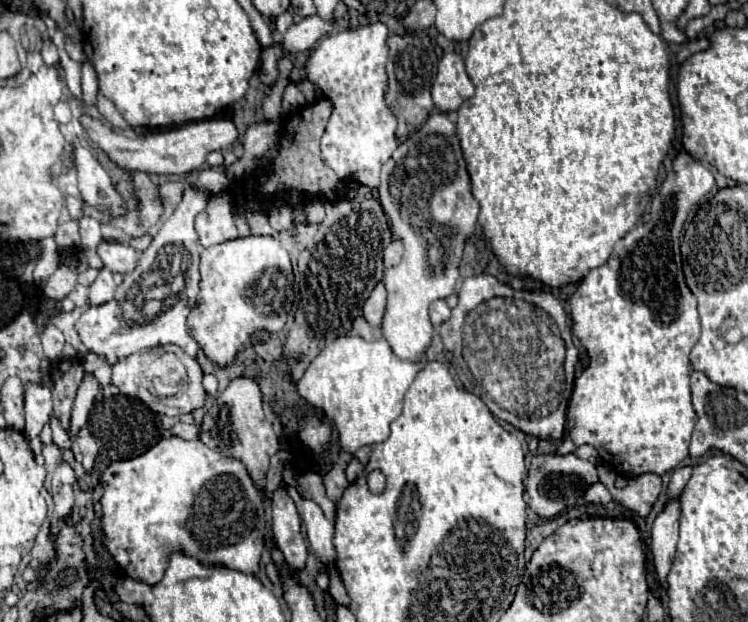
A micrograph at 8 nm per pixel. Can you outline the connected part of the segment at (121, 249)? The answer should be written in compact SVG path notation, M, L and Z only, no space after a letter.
M102 241L98 245L98 255L100 255L106 269L110 269L112 273L126 275L126 273L134 271L134 267L138 265L138 261L142 257L142 251L138 251L138 249L130 247L130 245Z

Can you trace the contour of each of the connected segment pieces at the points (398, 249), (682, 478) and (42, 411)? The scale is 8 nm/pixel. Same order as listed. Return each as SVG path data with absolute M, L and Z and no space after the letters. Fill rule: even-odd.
M392 241L386 249L384 249L384 265L386 267L392 267L392 265L398 265L400 259L402 259L402 241Z
M692 465L678 467L678 469L674 471L674 475L672 475L672 479L670 479L670 485L668 485L668 497L678 497L678 495L684 491L684 487L686 487L690 475L692 475Z
M24 383L24 411L26 411L26 433L28 437L40 435L44 423L52 413L52 391L44 383Z

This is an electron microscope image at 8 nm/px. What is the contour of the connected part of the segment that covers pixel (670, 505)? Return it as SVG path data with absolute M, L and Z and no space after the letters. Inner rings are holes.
M668 499L664 509L654 519L652 527L652 555L656 565L656 579L666 587L666 573L674 561L680 525L680 499Z

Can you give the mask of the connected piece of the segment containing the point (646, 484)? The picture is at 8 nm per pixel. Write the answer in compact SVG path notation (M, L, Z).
M597 465L599 481L606 485L606 489L612 493L612 499L626 509L638 513L640 517L646 517L654 505L654 501L660 495L662 479L654 473L644 473L638 477L632 477L624 489L614 487L614 473L610 465Z

